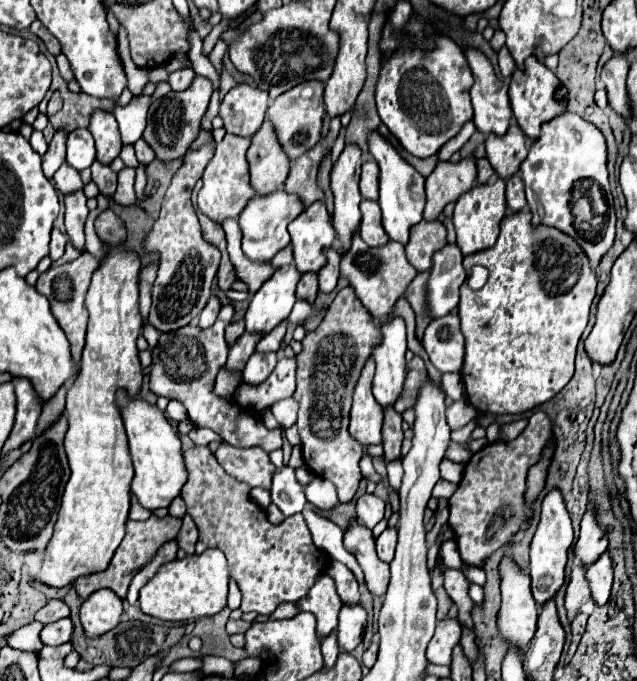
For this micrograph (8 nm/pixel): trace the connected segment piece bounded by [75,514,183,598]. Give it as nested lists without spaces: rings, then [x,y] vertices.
[[[155,514],[149,518],[149,520],[145,520],[145,522],[133,522],[133,520],[127,520],[127,528],[125,528],[125,538],[123,538],[123,542],[119,544],[119,548],[117,548],[117,552],[113,554],[113,560],[109,562],[109,568],[105,570],[105,572],[97,572],[97,574],[93,574],[93,576],[81,576],[77,582],[75,582],[75,588],[77,588],[77,592],[79,592],[79,596],[81,598],[87,598],[91,592],[95,592],[95,590],[99,590],[99,588],[109,588],[109,590],[113,590],[115,594],[121,594],[121,598],[127,594],[127,588],[129,588],[129,582],[131,582],[131,578],[141,570],[141,566],[157,552],[157,548],[163,544],[163,542],[167,542],[167,540],[171,540],[171,538],[175,538],[177,536],[177,532],[181,530],[181,518],[175,518],[175,516],[171,516],[171,514],[167,514],[167,516],[163,516],[163,518],[157,518]]]

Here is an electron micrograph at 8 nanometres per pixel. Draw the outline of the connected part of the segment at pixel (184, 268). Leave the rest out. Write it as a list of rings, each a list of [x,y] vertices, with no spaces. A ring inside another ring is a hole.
[[[215,144],[201,146],[199,150],[189,150],[185,154],[183,166],[173,174],[171,186],[165,194],[161,214],[145,238],[145,248],[159,252],[159,274],[153,286],[153,306],[149,312],[149,322],[159,332],[173,332],[181,326],[187,326],[195,316],[201,314],[203,306],[207,304],[211,296],[211,282],[217,274],[221,252],[209,244],[203,234],[197,220],[197,212],[191,202],[191,190],[195,182],[203,176],[203,170],[207,162],[211,160],[215,150]]]

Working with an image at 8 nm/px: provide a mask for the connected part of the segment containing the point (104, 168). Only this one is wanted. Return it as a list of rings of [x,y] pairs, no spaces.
[[[99,160],[91,164],[91,172],[93,172],[93,182],[99,186],[99,192],[105,196],[113,196],[117,188],[117,174],[107,164],[101,164]]]

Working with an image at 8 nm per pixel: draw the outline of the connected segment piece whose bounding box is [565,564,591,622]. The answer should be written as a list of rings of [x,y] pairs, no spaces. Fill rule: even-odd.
[[[573,566],[571,570],[571,578],[567,584],[567,592],[565,592],[565,610],[567,610],[567,618],[569,622],[573,622],[573,618],[577,616],[577,610],[591,598],[587,582],[585,582],[585,570],[581,566]]]

